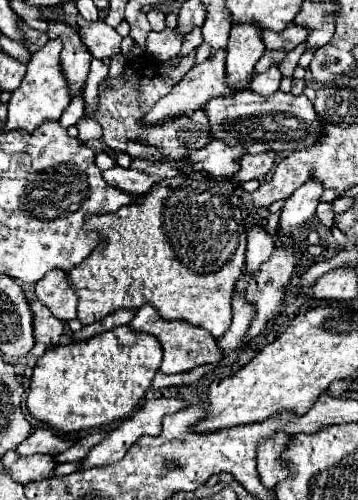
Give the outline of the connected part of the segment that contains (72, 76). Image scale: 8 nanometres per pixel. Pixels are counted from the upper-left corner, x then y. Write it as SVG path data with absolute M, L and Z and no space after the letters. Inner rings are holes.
M51 20L47 36L49 38L59 38L63 42L61 70L63 70L63 76L69 84L71 98L75 98L83 90L85 80L89 76L91 54L89 54L89 50L85 50L85 44L81 42L79 34L75 34L73 28L67 26L65 22Z

